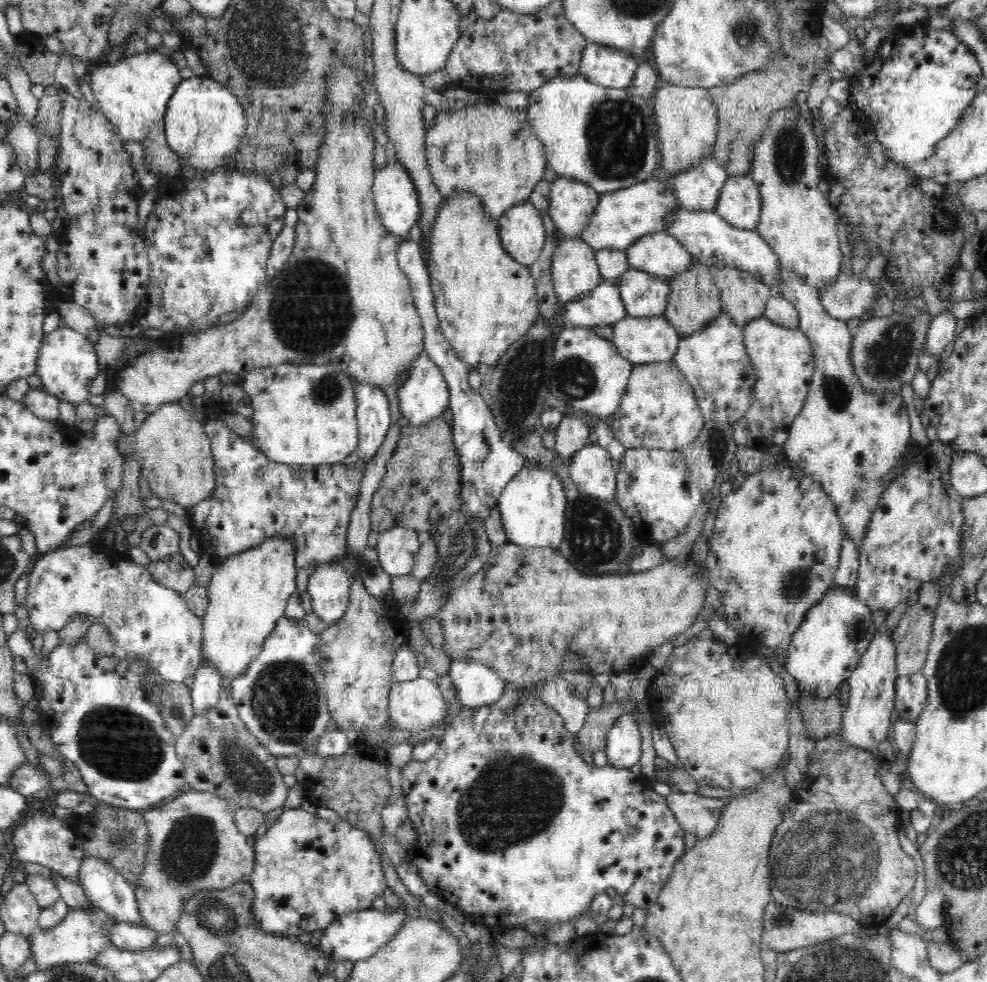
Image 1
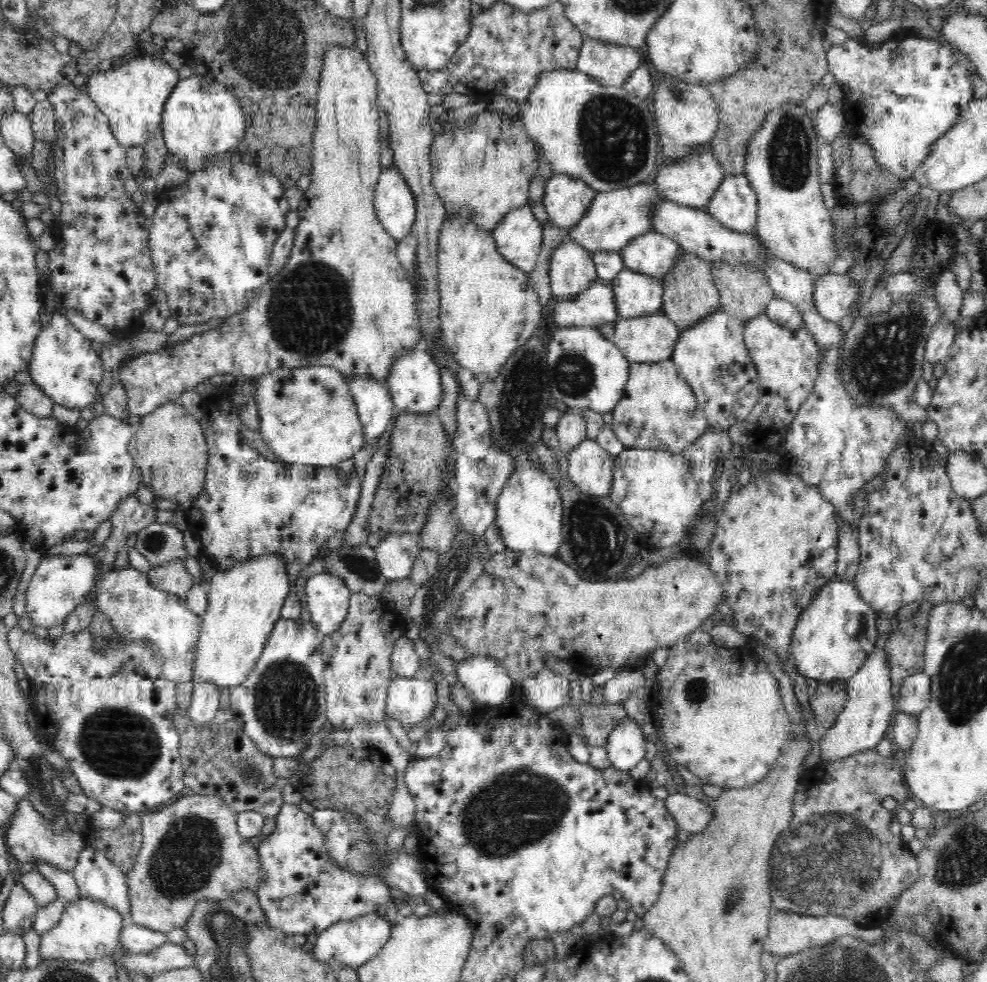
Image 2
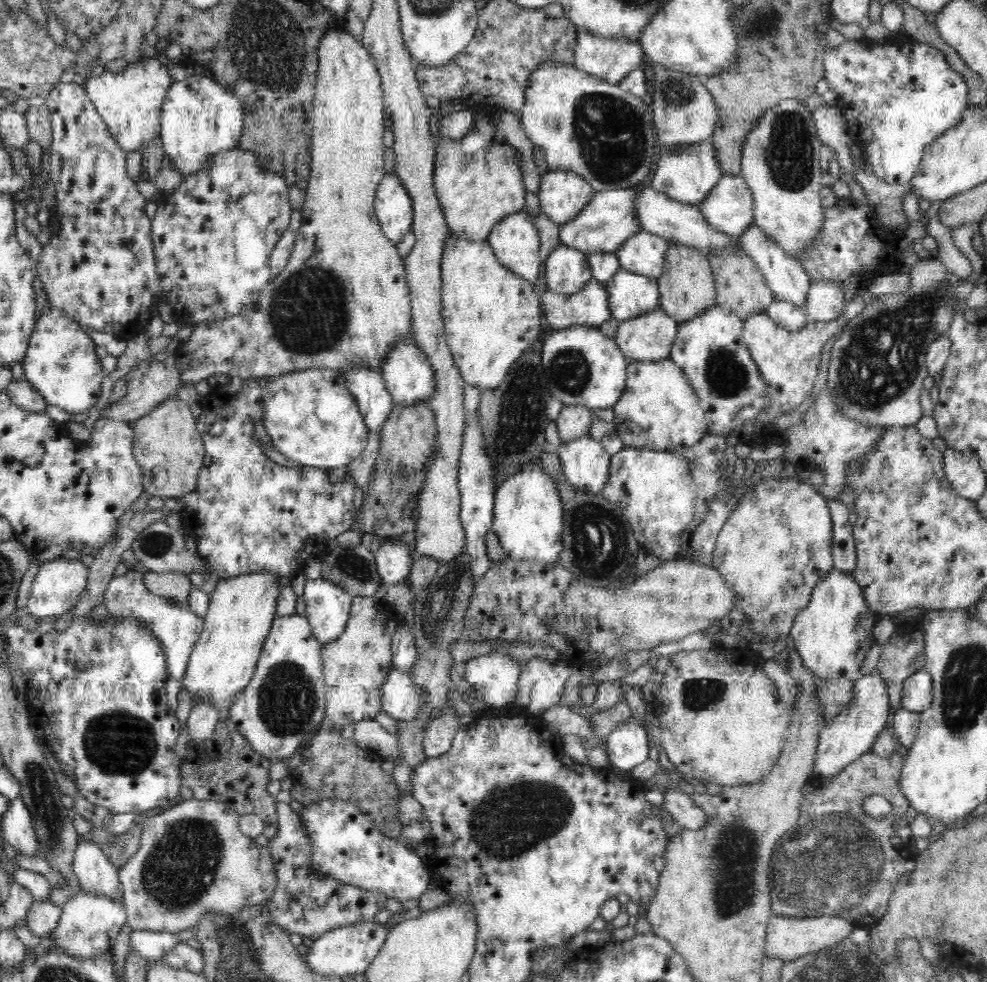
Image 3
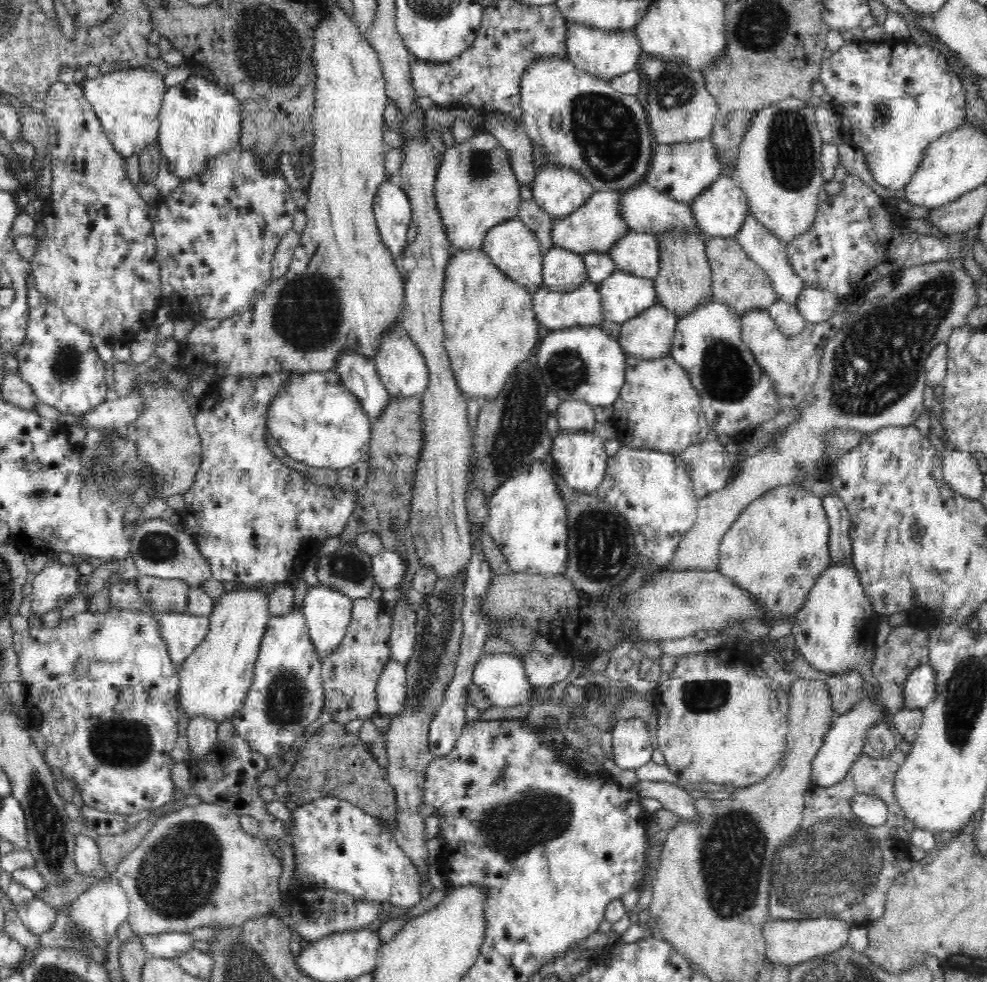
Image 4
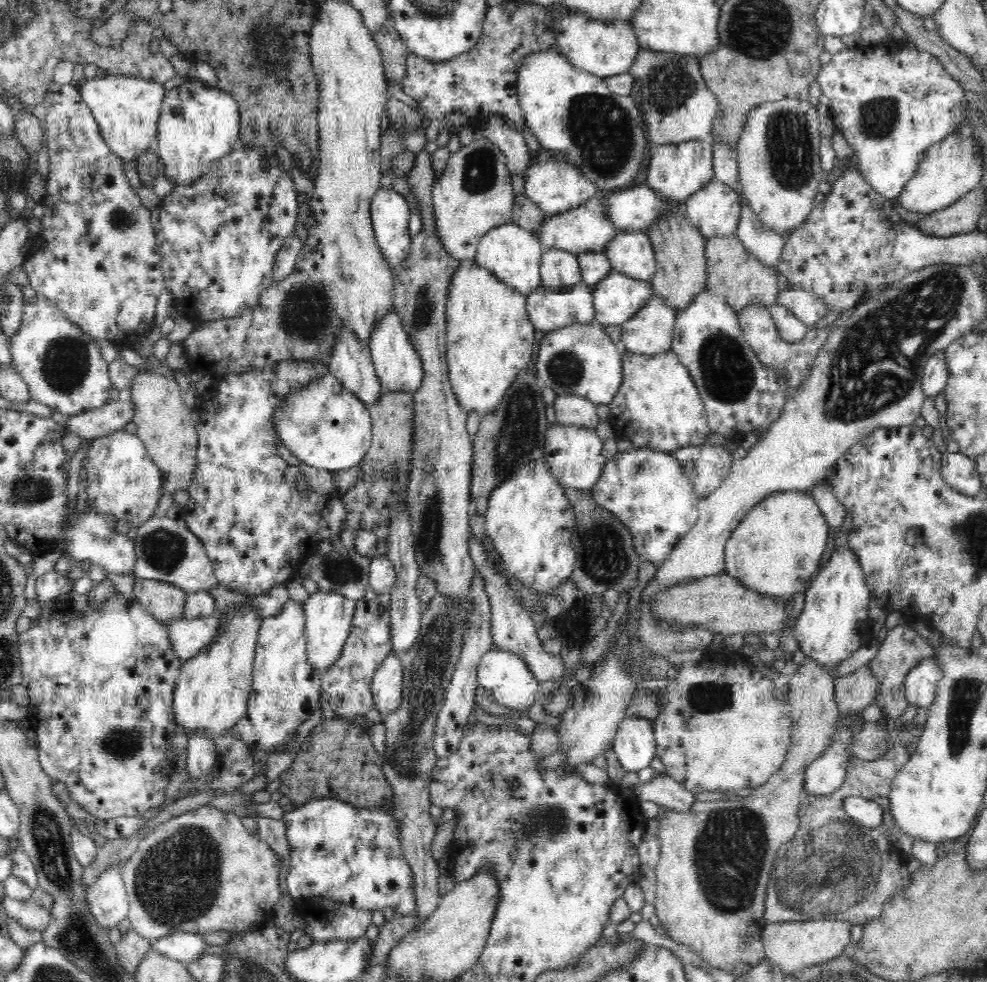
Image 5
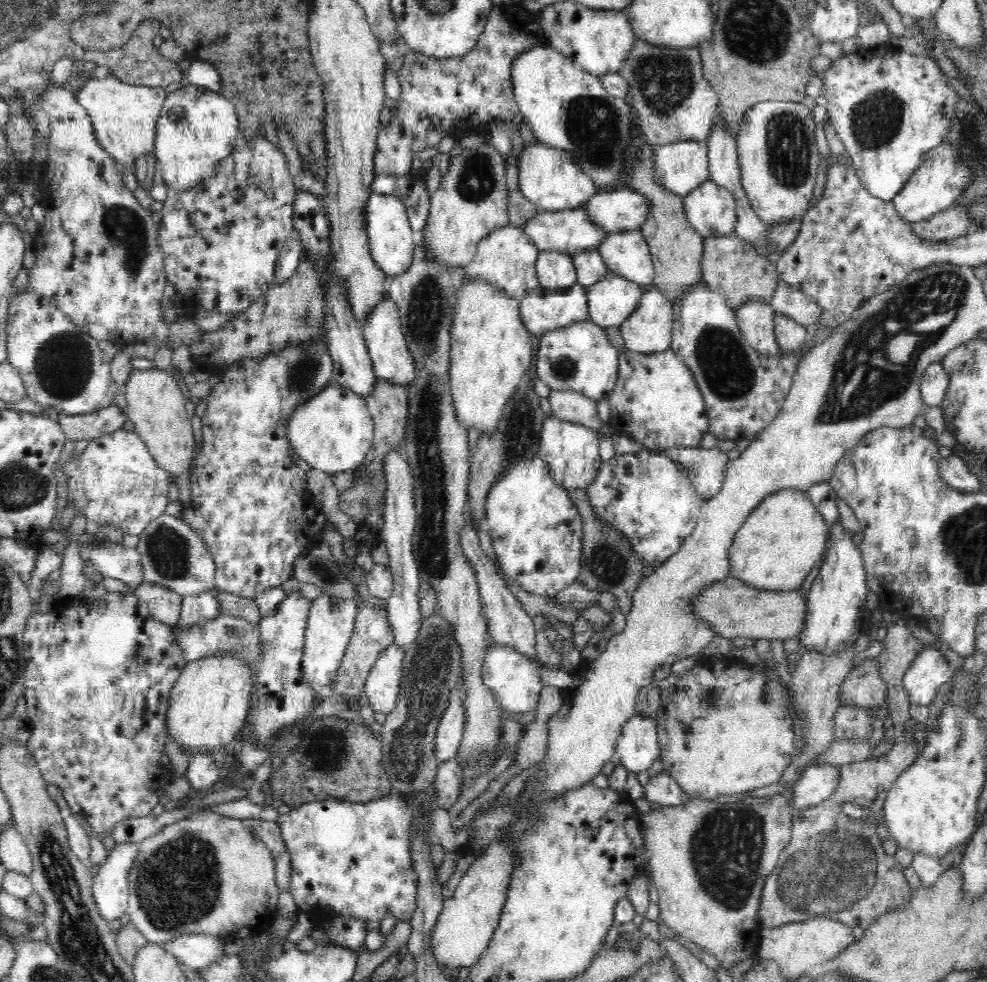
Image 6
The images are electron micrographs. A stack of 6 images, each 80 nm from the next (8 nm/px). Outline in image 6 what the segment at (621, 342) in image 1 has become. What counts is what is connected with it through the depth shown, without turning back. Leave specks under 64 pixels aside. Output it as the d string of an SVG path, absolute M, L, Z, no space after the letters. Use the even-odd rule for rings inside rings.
M650 284L636 310L619 326L624 348L644 354L670 350L673 318L673 303Z

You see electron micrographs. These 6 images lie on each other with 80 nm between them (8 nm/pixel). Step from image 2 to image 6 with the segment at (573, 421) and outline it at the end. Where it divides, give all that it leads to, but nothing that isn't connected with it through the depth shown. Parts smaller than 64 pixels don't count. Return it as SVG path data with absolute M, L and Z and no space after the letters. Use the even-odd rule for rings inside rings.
M552 390L548 396L552 413L558 420L583 424L599 432L603 423L598 417L597 402L581 395L580 392Z

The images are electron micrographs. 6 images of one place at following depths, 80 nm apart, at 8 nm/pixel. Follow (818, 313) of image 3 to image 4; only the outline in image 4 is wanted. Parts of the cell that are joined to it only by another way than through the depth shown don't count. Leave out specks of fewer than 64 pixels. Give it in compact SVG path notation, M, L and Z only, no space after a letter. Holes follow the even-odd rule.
M804 287L794 305L808 323L818 324L834 315L839 303L833 292L821 288Z

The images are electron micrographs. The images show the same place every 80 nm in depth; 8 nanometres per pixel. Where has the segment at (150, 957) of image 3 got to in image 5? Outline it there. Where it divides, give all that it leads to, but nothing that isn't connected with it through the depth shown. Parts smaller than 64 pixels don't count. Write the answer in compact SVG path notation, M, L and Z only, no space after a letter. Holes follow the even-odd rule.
M174 932L151 942L151 948L184 964L196 962L206 952L208 943L198 933Z

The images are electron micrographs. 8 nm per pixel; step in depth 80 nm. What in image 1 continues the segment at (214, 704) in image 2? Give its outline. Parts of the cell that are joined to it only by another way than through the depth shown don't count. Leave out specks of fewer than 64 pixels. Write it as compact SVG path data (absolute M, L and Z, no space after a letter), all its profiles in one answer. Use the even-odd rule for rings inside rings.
M203 660L194 674L194 682L190 687L192 708L195 716L212 710L218 702L222 686L222 678L217 670Z

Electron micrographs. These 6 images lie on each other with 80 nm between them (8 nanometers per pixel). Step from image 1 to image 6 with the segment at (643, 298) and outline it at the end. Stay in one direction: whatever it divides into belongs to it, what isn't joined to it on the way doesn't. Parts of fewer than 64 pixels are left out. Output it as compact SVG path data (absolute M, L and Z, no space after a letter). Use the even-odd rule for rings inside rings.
M608 271L596 284L587 287L589 318L602 328L619 327L636 310L647 287Z

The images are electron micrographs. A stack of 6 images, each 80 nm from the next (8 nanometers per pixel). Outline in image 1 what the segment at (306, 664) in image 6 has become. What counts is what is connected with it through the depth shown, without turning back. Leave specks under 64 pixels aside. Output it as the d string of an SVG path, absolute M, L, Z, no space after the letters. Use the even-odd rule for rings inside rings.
M339 559L318 565L310 576L307 593L311 598L311 610L324 620L325 628L330 628L346 614L351 584L345 562Z

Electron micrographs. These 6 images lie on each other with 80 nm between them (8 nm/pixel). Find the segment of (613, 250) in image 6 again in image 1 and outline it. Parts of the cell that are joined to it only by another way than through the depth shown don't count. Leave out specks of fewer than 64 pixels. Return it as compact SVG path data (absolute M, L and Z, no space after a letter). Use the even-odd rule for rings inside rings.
M665 230L639 238L625 251L632 269L663 278L685 271L696 261L679 240Z

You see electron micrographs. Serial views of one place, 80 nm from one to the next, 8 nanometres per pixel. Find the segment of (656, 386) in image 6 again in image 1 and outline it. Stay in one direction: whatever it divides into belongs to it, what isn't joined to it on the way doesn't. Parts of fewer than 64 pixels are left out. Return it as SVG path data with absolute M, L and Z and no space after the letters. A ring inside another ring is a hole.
M673 360L664 363L634 365L631 378L627 384L626 394L624 394L616 413L611 416L612 420L609 422L609 427L626 450L662 449L678 451L698 438L705 423L693 388L688 385L688 381L680 373L680 369L677 368Z

